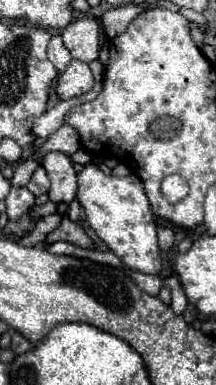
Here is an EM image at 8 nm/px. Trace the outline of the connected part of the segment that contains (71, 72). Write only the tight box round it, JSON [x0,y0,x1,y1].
[57,59,93,99]

